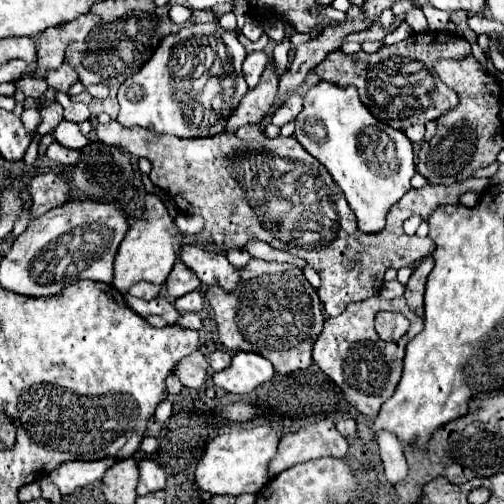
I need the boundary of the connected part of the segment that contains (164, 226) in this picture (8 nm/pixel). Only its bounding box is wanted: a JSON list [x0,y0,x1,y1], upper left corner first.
[113,194,175,292]

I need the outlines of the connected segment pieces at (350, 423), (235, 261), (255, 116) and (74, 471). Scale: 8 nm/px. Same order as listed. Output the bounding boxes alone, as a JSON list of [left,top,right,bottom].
[[337,418,357,438],[225,248,249,268],[227,64,279,132],[49,456,117,496]]

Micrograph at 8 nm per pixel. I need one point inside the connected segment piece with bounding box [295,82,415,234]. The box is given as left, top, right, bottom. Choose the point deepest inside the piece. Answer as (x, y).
(373, 165)

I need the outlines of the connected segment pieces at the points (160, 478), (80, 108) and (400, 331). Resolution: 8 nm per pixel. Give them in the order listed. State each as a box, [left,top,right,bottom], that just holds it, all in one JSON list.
[[137,460,165,494],[56,93,90,123],[375,312,409,342]]

